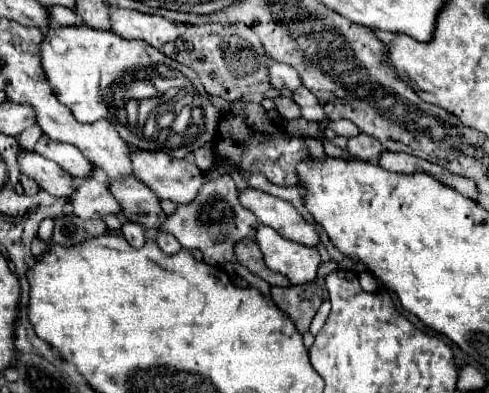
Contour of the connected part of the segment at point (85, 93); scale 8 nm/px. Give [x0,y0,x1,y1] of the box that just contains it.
[41,25,171,123]

